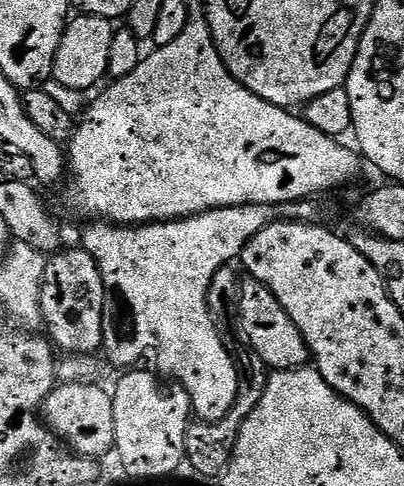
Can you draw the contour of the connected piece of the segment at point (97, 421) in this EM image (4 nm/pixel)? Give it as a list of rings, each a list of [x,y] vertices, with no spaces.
[[[93,380],[62,381],[43,401],[41,412],[56,436],[80,457],[102,459],[113,450],[116,439],[116,418],[112,412],[112,393],[109,388],[93,385]]]

